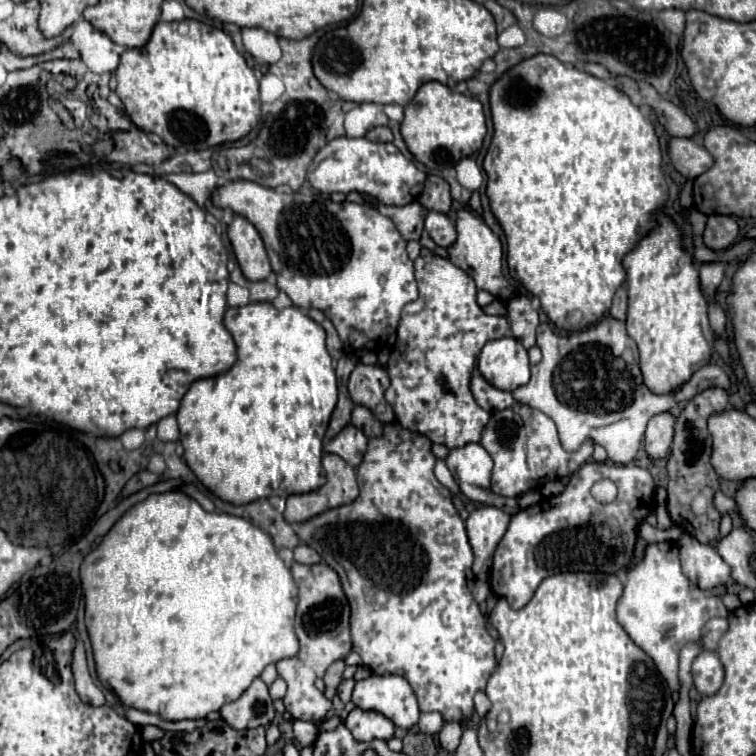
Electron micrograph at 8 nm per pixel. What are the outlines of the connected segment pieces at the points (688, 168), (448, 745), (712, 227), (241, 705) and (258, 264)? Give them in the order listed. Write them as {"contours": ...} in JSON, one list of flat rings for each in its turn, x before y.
{"contours":[[[686,137,670,139,668,157,676,167,676,171,680,171,688,179,702,175,714,163,712,155,702,145,696,145,692,139,686,139]],[[446,723,444,727,442,727,442,731,438,733,438,739,440,739,440,747,444,749,444,751,448,751,448,753,454,753,456,751,456,747,458,747,458,743,460,743,460,737,462,737,462,729,460,729,460,725,458,723]],[[710,215,704,231,704,245,712,251,722,251,736,243,738,239,738,223,728,215]],[[254,679,252,685,232,703,220,709,220,717,234,729,268,727,274,719,274,705,268,695,268,687,262,679]],[[236,215,234,221,228,225,228,239,246,279,262,281,272,273,264,243,256,227,248,219]]]}

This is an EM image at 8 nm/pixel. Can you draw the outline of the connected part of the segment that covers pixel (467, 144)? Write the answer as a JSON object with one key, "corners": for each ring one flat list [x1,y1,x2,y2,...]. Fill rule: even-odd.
{"corners":[[438,81,424,83,416,97,404,107,400,133,414,159,424,163,428,169,454,167,462,157,470,157,482,147,486,135,482,103]]}

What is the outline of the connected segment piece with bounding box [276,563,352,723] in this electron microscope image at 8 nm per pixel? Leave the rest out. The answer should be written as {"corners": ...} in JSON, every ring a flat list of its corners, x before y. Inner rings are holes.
{"corners":[[326,563,316,565,292,565,292,575,300,589,300,601,296,611,296,637,300,641,300,651,296,657,282,659,276,663,278,675,288,683,288,691,284,695,286,711,294,719,322,721,330,709,332,703,324,697,322,691,316,689,314,681,318,677,324,677,326,669,340,657,346,657,352,651,352,639,350,639,350,607,346,601,346,595,342,591,342,583,338,573,328,567]]}

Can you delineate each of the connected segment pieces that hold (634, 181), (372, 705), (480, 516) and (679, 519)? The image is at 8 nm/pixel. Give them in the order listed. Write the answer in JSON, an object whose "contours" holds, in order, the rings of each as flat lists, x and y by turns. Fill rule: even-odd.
{"contours":[[[540,53,540,55,534,55,526,61,528,63,524,63,524,65,520,61,518,65,510,67,490,87,490,111,492,111,492,123,494,123,494,137,492,137,492,145,490,145,490,149,484,157,484,165,482,165,486,171,486,177,488,177,486,195,490,199,490,209,492,209,494,217,498,219,498,223,502,225,502,231,506,237,506,245,508,245,506,261,508,269,510,269,510,277,516,279,518,283,522,283,534,297,540,299,544,313,548,315,548,319,558,329,576,331,576,329,584,329,588,325,594,325,596,321,600,321,604,317,604,313,608,313,616,289,626,279,626,271,622,267,624,255,628,251,632,251,638,245,638,241,652,227,656,227,654,213,660,211,664,207,664,203,668,201,668,185,666,185,666,179,662,173,662,165,660,165,662,163,662,151,660,151,660,143,658,143,658,137,654,133,652,123,640,113,638,107,634,107,630,103,630,99,626,99,626,95,622,95,608,81,602,81,602,79,598,79,586,71,578,71,574,67,568,67,552,55],[572,311,582,313,582,319,576,325,572,325,568,321,568,315]],[[370,675,368,679,356,681,352,701,364,711,378,711,386,715,402,729,414,727,420,717,410,685,398,675]],[[492,505,478,507,466,519,468,541,470,541,470,547,474,551,472,571,474,571,476,579,488,581,492,555,494,555,498,541,506,533,508,521,510,521,510,515,498,507,492,507]],[[712,387,696,397,692,397,682,413,676,419,676,433,674,433,674,443,672,451,668,457,668,513,670,519,680,525,686,533,694,535,700,543,716,543,720,533,720,513,712,505,712,495,720,489,718,485,718,475,712,469,710,463,710,451,712,451,712,439,706,427,706,421,712,413,718,413,726,409,728,403,728,393,724,389]]]}

